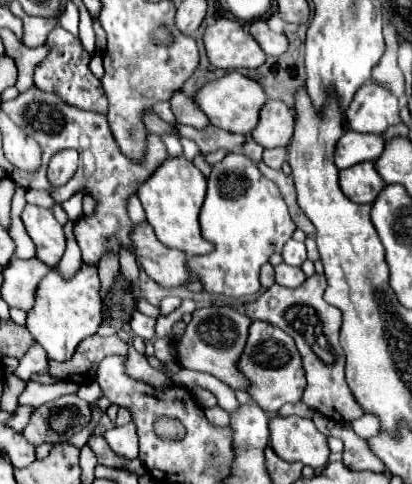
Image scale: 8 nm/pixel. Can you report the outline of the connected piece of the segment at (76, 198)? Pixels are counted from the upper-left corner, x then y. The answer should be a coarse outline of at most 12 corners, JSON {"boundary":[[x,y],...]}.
{"boundary":[[86,190],[62,202],[68,218],[74,222],[82,218],[82,198]]}

